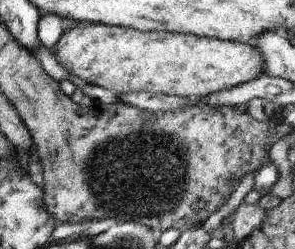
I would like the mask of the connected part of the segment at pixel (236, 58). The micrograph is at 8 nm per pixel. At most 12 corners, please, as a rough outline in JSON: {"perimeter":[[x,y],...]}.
{"perimeter":[[64,31],[69,74],[117,95],[203,97],[263,74],[242,41]]}

